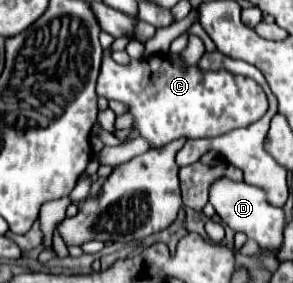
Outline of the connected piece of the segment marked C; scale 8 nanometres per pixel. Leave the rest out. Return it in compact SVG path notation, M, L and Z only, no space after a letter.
M105 54L97 94L123 102L135 118L133 129L139 131L153 150L177 138L219 136L259 120L267 110L265 92L255 80L235 76L227 70L201 70L197 64L189 66L181 56L179 64L175 64L171 56L161 54L129 60L125 66Z

